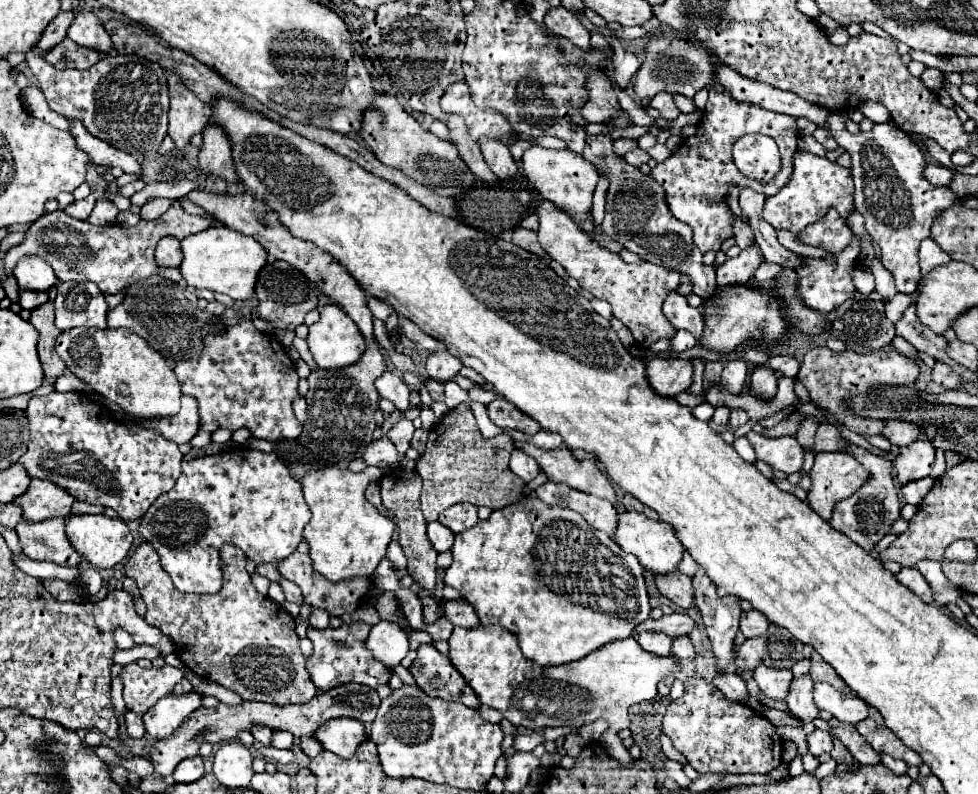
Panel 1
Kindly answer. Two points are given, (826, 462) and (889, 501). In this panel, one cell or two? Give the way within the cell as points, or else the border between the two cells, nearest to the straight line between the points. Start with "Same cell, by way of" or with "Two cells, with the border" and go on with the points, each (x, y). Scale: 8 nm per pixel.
Two cells, with the border (830, 522), (834, 506), (839, 501), (850, 497), (869, 479), (869, 472), (859, 461), (851, 457), (851, 455), (841, 452)

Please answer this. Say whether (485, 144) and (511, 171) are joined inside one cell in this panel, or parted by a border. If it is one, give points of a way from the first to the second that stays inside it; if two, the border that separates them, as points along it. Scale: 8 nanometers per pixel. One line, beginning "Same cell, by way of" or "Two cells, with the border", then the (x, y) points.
Same cell, by way of (511, 166)

